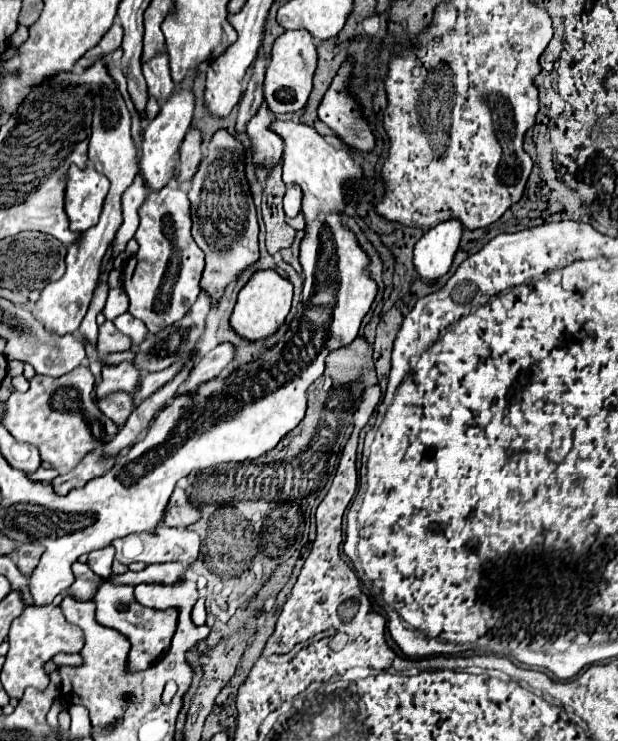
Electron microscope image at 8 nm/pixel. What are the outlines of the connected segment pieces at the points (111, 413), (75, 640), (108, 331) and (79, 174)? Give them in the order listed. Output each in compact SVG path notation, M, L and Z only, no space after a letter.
M113 394L109 398L99 398L99 410L111 418L117 426L121 426L123 422L127 422L127 418L131 416L131 412L135 410L135 402L129 394Z
M59 605L27 606L27 616L23 610L23 614L13 620L9 630L9 652L1 672L3 688L15 700L23 696L23 690L27 686L45 690L49 686L49 676L45 674L43 664L51 660L57 652L79 652L81 648L83 648L81 630L65 620Z
M105 320L99 326L99 342L97 342L97 352L99 354L109 354L109 352L123 352L131 348L131 340L123 336L113 322Z
M69 168L69 182L65 190L65 210L73 232L85 232L99 220L103 200L109 192L109 178L95 168Z

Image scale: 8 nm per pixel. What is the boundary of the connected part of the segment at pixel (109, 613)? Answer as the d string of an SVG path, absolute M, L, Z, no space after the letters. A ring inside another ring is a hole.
M105 582L99 586L95 598L97 602L97 622L109 628L119 630L131 640L131 656L127 658L127 670L145 670L151 666L163 652L167 652L167 646L177 630L179 622L179 610L177 608L167 608L167 610L155 610L155 608L145 608L141 606L135 596L131 594L131 586L113 586Z

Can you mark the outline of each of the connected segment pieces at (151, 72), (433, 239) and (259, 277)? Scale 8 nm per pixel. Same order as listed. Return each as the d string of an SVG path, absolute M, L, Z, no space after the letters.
M157 54L151 62L145 62L143 64L143 76L147 80L149 94L159 104L165 104L165 100L169 100L169 96L175 88L175 82L171 78L171 70L169 70L167 54Z
M451 218L447 222L433 226L429 232L421 236L421 240L415 244L413 264L423 280L433 282L439 276L447 274L453 256L459 248L461 234L463 234L461 220Z
M257 270L239 292L235 310L231 314L231 326L247 340L269 336L285 322L285 316L291 310L291 300L293 300L293 284L287 278L279 276L275 270Z

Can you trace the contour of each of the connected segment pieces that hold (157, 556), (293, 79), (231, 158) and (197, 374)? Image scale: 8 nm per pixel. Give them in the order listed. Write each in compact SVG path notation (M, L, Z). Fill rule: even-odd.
M159 526L155 534L131 534L113 542L117 560L121 564L131 562L181 562L191 566L199 558L201 538L197 532L187 528Z
M287 30L281 34L271 52L271 64L265 74L265 100L275 114L297 112L307 104L313 88L313 74L317 68L317 46L307 30Z
M225 128L217 130L209 142L207 156L201 160L199 170L191 180L189 190L193 238L205 252L205 272L201 278L201 288L217 300L223 296L227 284L259 258L259 224L245 176L245 152L247 150L237 136L229 134Z
M223 342L215 350L201 356L199 364L195 364L195 368L191 370L191 376L187 378L181 392L191 392L191 390L195 390L195 386L219 376L221 370L225 370L225 366L229 366L233 356L235 356L235 346L231 342Z

